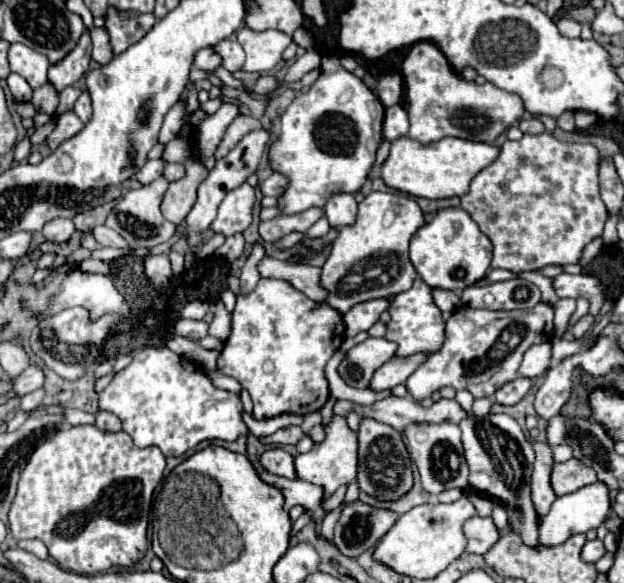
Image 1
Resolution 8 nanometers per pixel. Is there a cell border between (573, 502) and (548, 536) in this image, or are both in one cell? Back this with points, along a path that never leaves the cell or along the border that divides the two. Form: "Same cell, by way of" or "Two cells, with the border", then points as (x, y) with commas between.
Same cell, by way of (556, 518)

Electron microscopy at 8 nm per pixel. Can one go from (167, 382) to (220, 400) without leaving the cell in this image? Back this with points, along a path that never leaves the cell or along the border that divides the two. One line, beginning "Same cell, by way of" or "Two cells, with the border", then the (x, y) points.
Same cell, by way of (188, 405)

